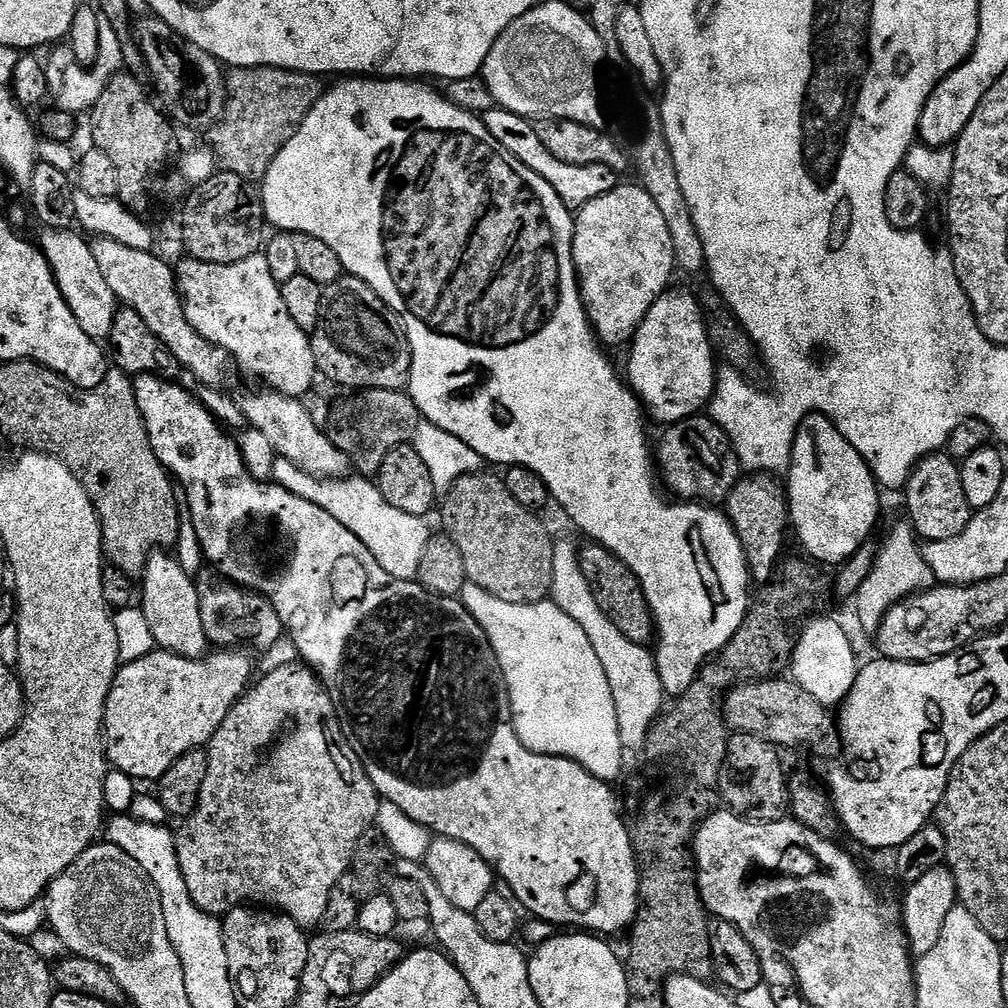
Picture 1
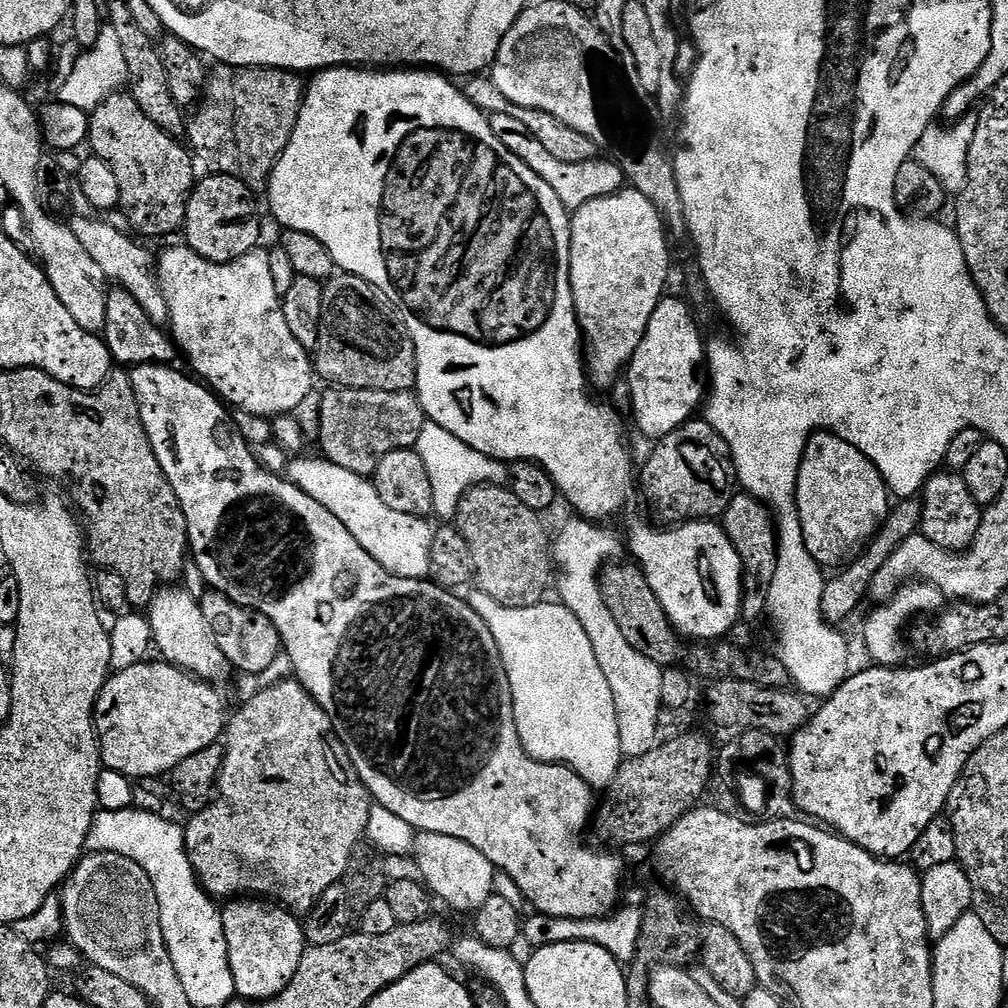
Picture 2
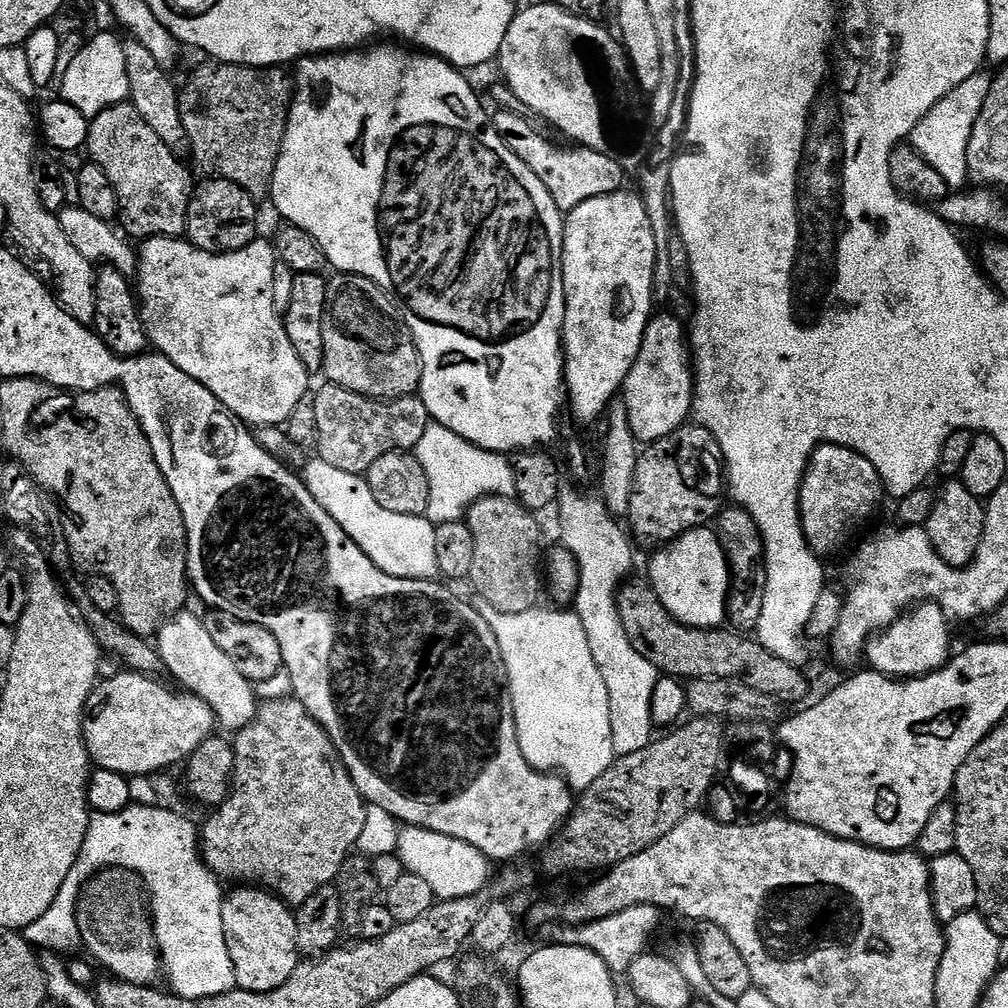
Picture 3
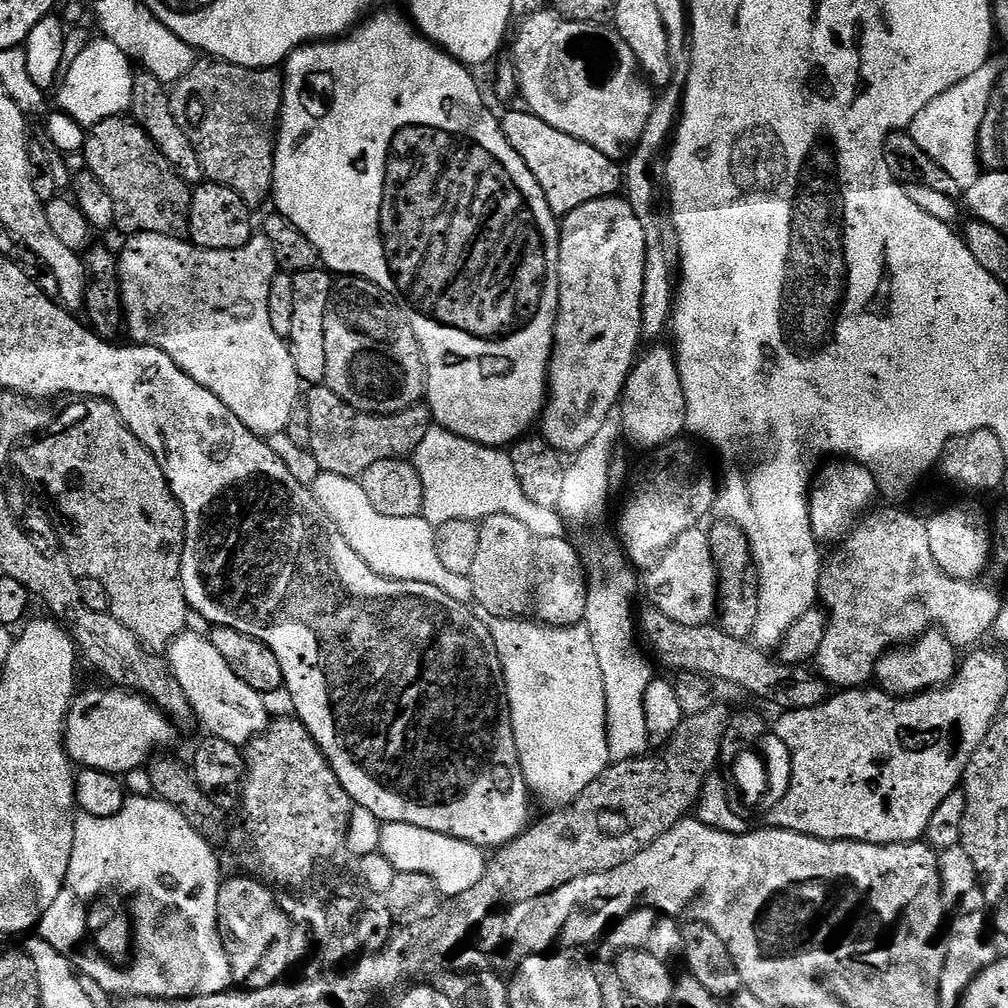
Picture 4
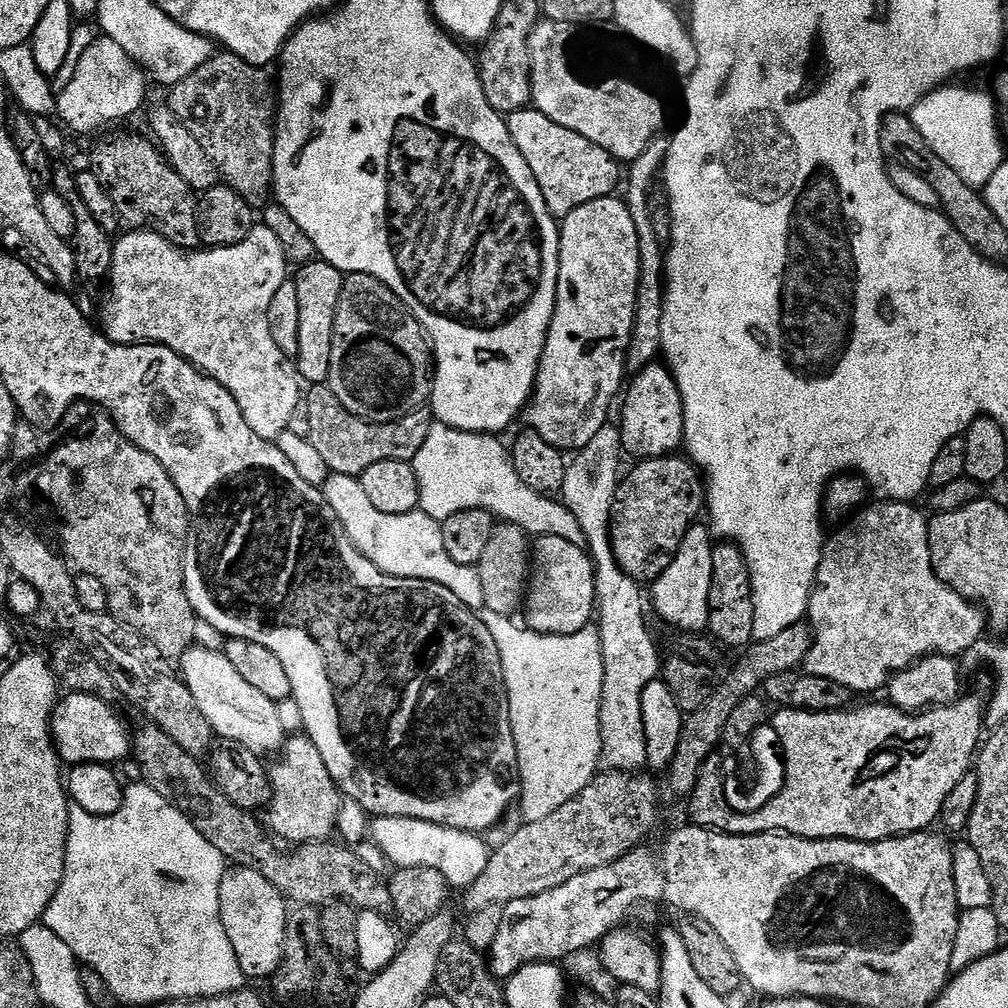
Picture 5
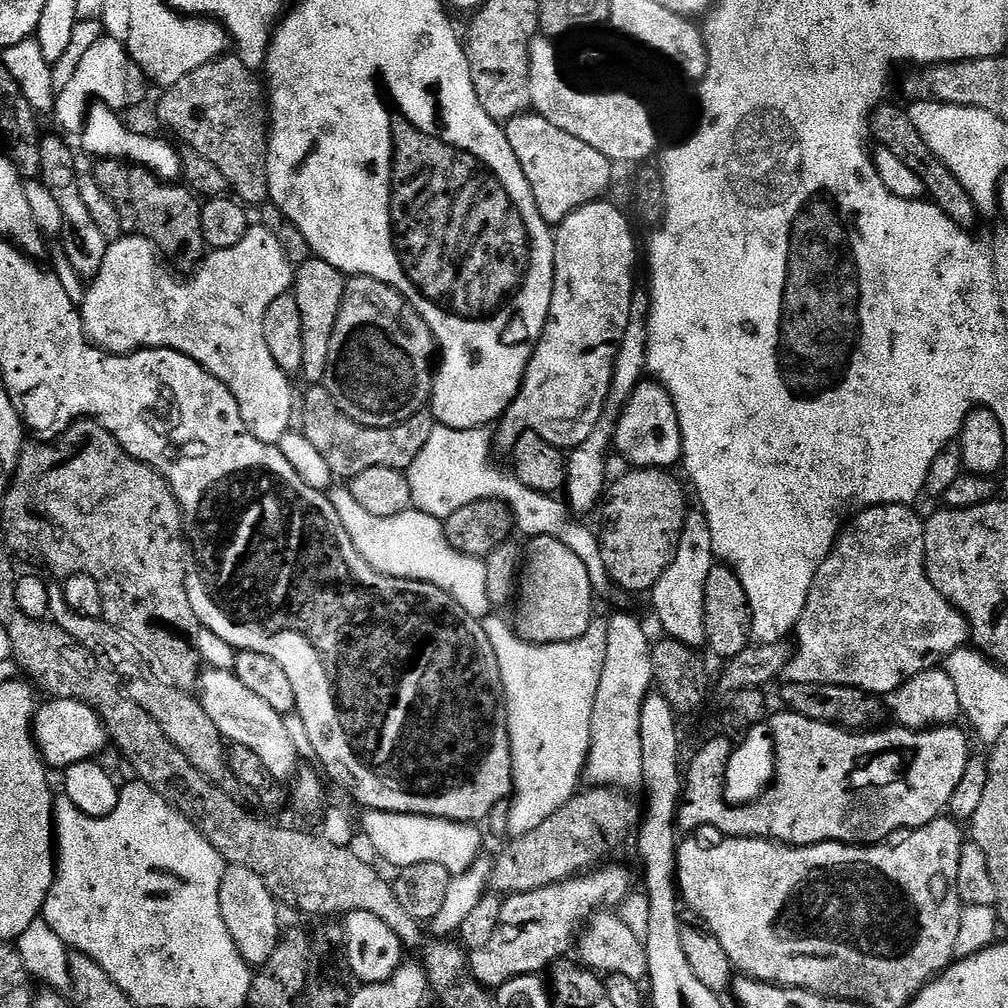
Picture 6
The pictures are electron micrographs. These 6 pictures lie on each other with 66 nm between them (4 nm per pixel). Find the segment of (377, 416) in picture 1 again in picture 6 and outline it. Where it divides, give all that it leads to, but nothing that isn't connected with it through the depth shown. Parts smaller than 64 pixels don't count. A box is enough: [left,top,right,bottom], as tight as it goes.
[302,386,434,481]

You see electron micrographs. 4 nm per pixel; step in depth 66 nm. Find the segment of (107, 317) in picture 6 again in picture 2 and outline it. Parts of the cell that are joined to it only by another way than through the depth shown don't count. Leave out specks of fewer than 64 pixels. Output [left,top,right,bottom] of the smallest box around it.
[155,246,314,418]

